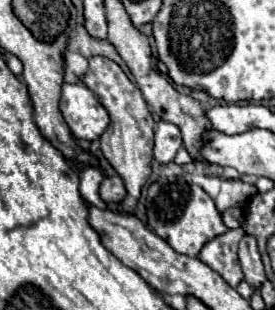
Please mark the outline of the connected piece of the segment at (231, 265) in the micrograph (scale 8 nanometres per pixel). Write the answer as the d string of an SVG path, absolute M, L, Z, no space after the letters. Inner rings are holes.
M243 226L235 230L227 230L225 234L207 242L207 246L203 246L199 254L199 260L203 260L209 268L219 272L221 278L233 288L237 288L237 284L243 278L243 272L237 260L237 244L243 238L243 234L245 234Z

